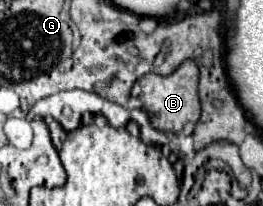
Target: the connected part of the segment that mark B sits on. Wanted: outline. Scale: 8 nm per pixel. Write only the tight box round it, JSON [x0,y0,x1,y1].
[141,60,199,132]

